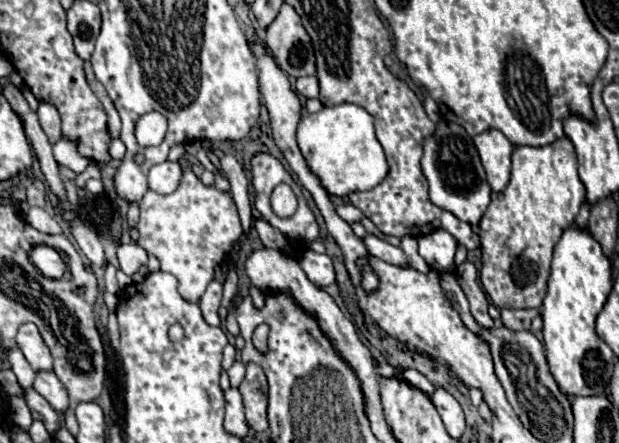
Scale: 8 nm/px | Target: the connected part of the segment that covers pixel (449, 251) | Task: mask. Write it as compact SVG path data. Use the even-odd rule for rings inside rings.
M436 230L428 236L422 236L418 240L418 246L420 246L418 248L420 256L438 274L446 274L448 270L452 270L452 272L456 270L454 268L454 254L456 254L458 242L446 230Z

